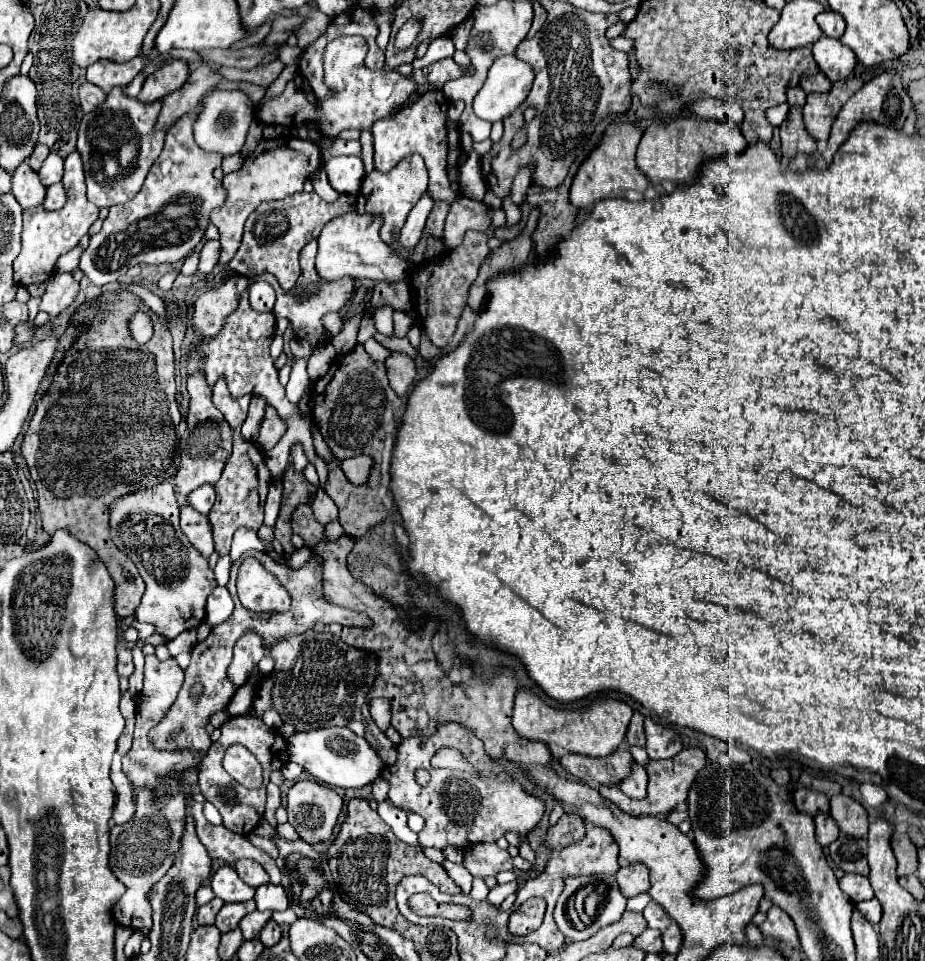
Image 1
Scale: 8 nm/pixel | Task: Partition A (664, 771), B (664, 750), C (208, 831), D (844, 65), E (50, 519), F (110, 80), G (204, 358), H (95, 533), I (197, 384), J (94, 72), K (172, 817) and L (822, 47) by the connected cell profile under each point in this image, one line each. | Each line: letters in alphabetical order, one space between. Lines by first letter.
A
B
C
D L
E H
F J
G
I
K

